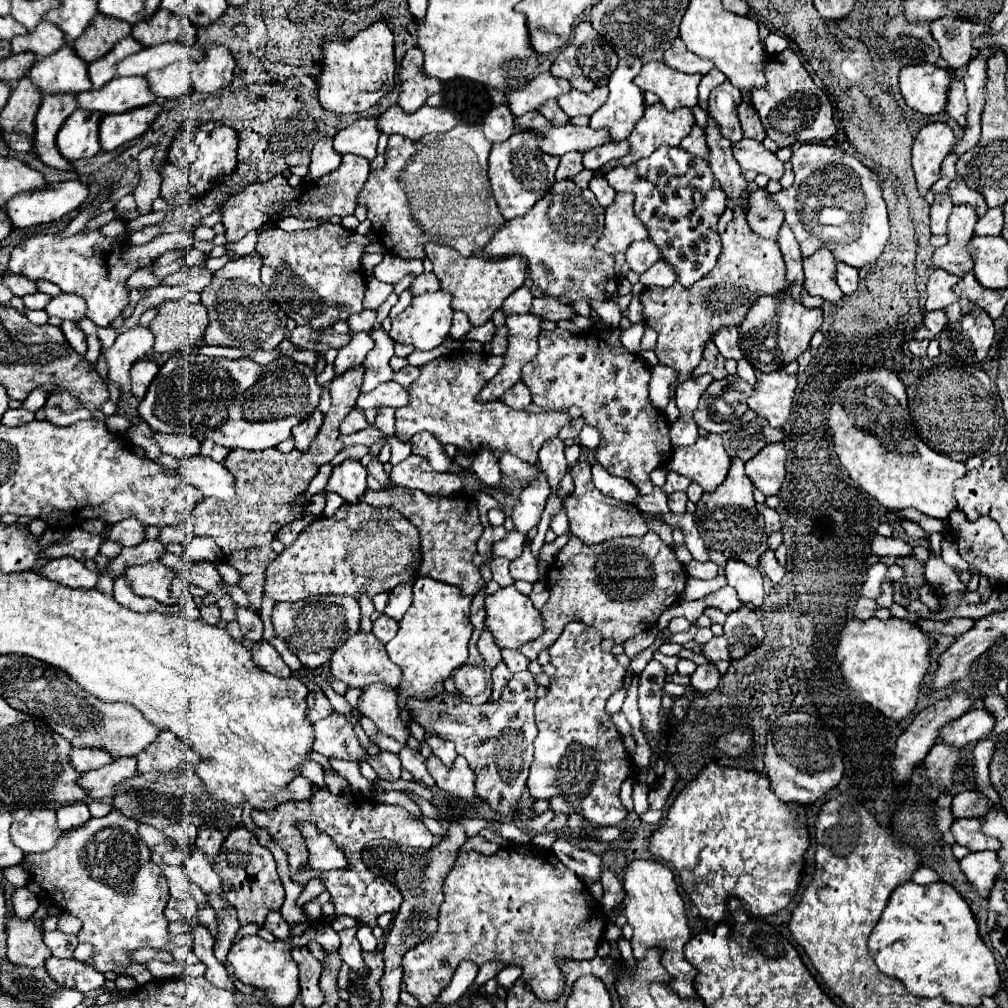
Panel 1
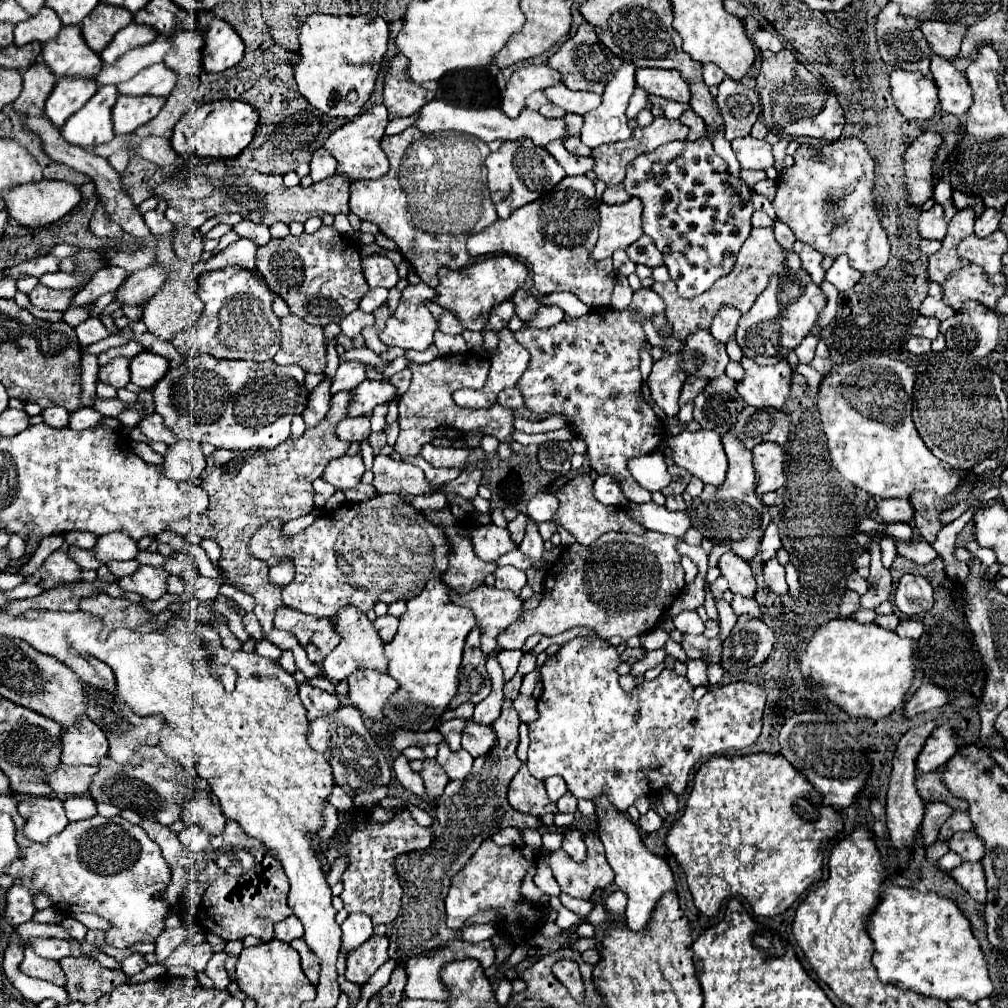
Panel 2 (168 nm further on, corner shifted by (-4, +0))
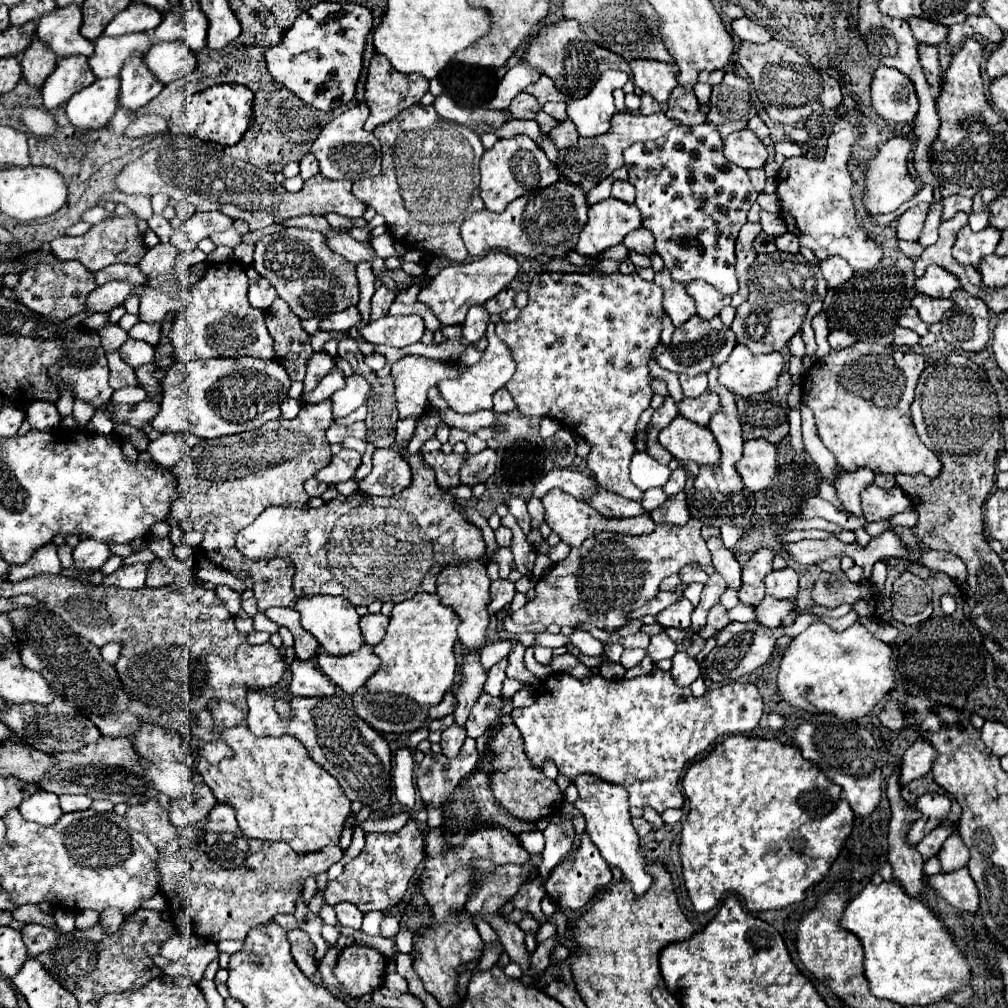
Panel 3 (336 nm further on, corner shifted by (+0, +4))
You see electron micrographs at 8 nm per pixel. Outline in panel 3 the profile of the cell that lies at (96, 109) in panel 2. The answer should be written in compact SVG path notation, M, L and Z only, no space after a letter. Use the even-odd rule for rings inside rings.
M116 76L100 78L94 84L76 92L68 100L66 114L76 128L82 130L102 128L114 116L114 110L118 106L118 94L120 94L120 80Z

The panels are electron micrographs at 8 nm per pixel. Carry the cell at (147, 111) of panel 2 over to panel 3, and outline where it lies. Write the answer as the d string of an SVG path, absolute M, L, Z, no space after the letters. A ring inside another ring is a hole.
M134 52L120 70L120 106L138 110L144 104L148 104L152 98L156 98L164 84L156 80L152 72L148 72L148 66L144 64L144 54Z

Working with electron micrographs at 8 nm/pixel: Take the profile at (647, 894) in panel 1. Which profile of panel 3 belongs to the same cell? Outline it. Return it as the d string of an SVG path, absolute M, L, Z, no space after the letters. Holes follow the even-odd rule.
M582 774L574 778L574 784L580 792L578 800L574 802L574 806L582 812L582 816L586 818L586 834L590 836L590 840L596 844L596 848L600 850L602 858L610 864L622 870L624 878L632 884L632 892L636 896L642 896L650 884L652 884L652 876L646 874L644 866L644 858L640 856L640 842L638 842L638 834L632 826L632 816L630 816L630 804L628 804L628 792L624 792L622 786L610 784L594 774Z

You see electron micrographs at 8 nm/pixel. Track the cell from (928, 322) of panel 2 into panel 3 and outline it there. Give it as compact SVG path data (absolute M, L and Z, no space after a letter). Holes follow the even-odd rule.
M910 306L910 308L904 312L904 316L898 320L898 324L900 324L902 328L914 330L918 336L926 336L926 334L928 334L928 324L924 324L924 322L920 320L920 316L918 316L918 312L916 312L914 306Z

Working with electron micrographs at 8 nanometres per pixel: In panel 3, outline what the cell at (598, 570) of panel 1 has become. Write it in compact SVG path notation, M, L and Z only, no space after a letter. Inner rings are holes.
M691 518L686 526L656 526L648 536L616 536L604 532L584 540L580 548L572 548L564 562L558 562L536 584L536 598L516 610L512 620L516 624L540 622L544 626L558 624L578 628L592 622L596 628L614 632L626 622L626 608L640 608L658 594L658 586L664 578L678 574L678 570L690 562L710 564L710 552L706 540L700 536L700 520Z

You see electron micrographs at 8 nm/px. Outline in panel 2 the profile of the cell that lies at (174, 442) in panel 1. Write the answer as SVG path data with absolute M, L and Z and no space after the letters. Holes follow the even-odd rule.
M152 414L152 416L142 418L140 424L138 424L138 428L140 428L142 434L144 434L146 438L150 438L150 440L160 440L160 442L166 442L168 446L178 442L176 434L164 426L160 414Z

